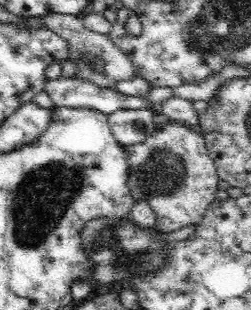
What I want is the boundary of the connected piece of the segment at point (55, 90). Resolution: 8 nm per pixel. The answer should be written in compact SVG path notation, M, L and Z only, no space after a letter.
M62 76L58 77L58 79L48 80L45 92L50 95L50 98L54 103L53 106L96 109L96 111L104 113L106 116L119 110L140 110L155 104L155 102L162 105L163 102L175 97L174 89L170 87L152 88L146 100L146 98L126 96L120 92L117 92L115 89L99 88L98 86L91 84L91 82L80 81L80 79L74 79L72 77L64 78Z

